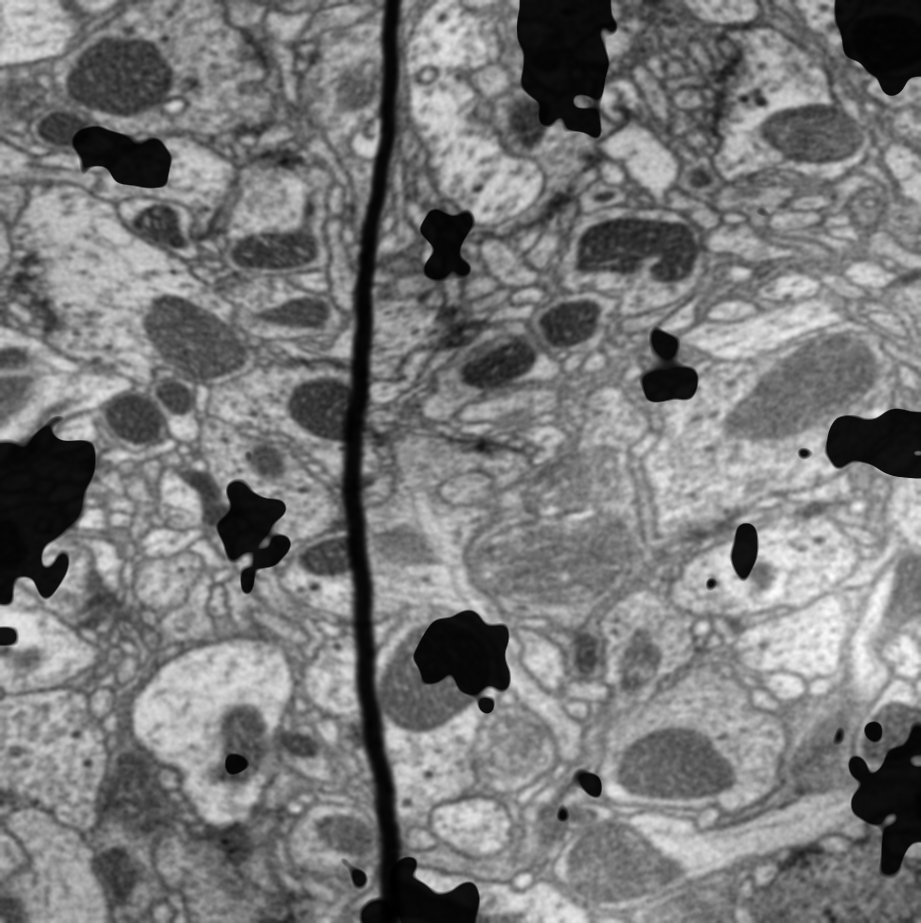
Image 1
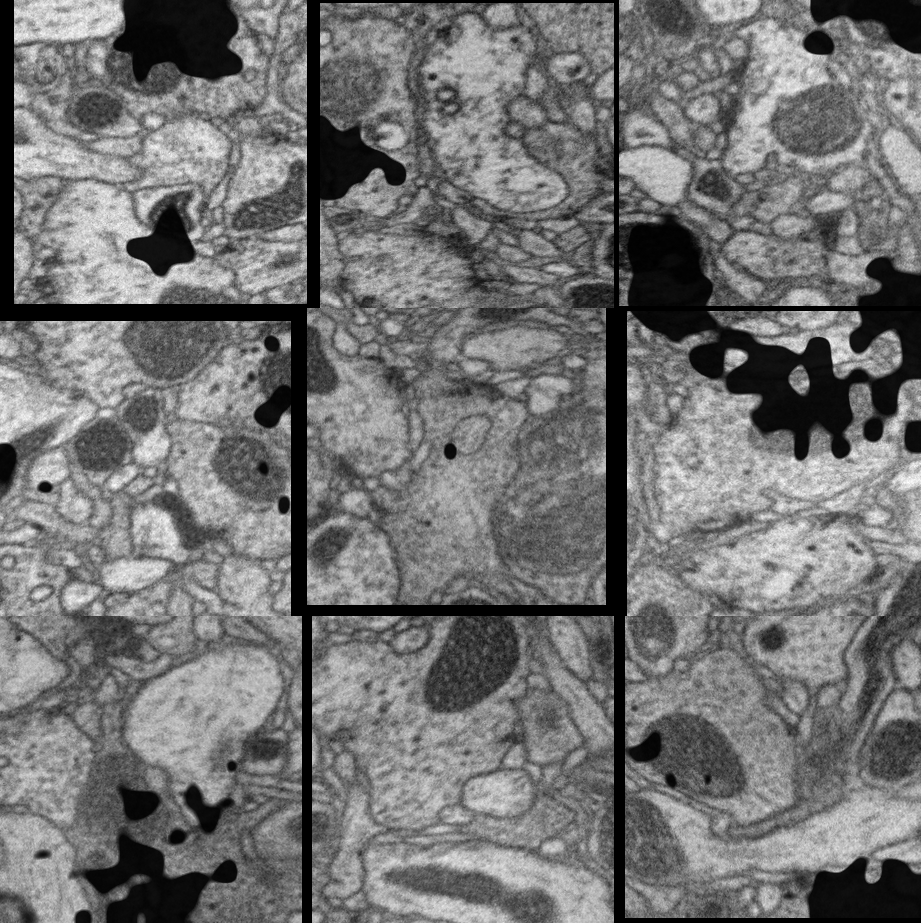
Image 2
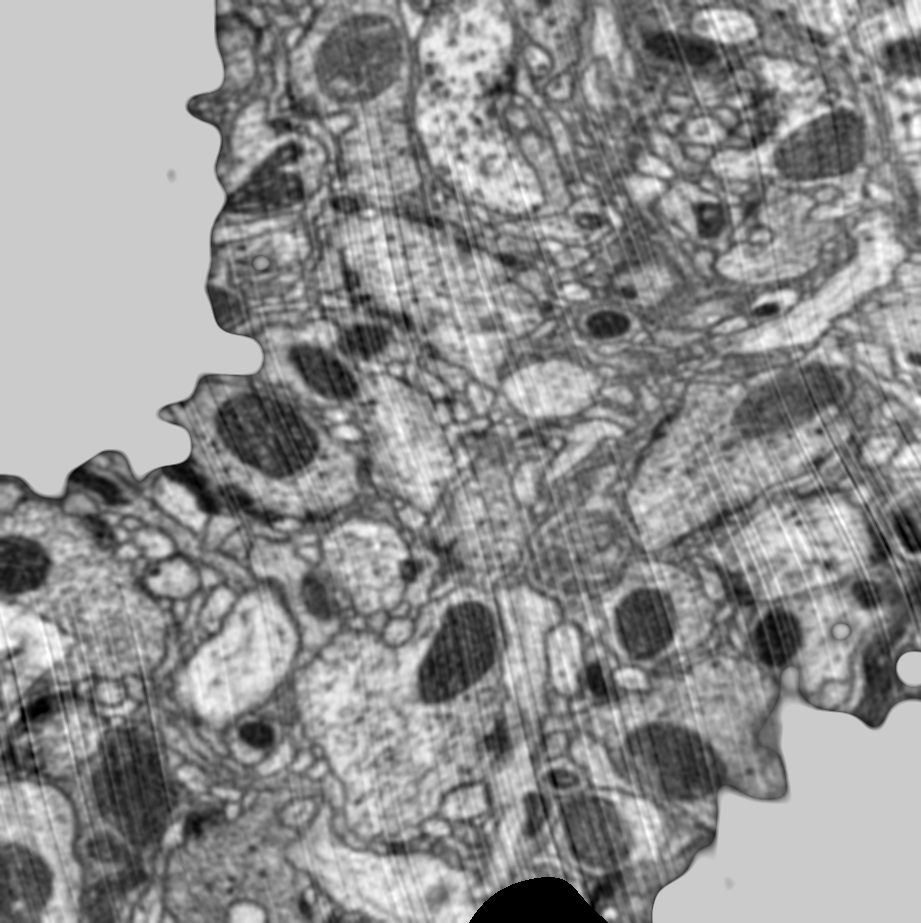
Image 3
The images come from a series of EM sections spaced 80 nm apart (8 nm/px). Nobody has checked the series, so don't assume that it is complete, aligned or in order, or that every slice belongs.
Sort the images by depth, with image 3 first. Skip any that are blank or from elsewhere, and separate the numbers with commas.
3, 2, 1

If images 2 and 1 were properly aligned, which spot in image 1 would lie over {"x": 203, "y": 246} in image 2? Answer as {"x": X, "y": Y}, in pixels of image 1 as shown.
{"x": 205, "y": 269}

